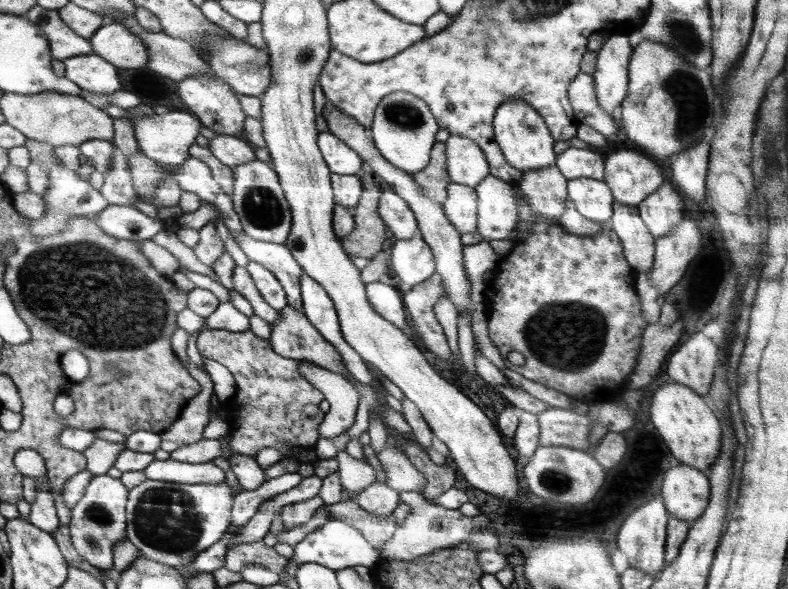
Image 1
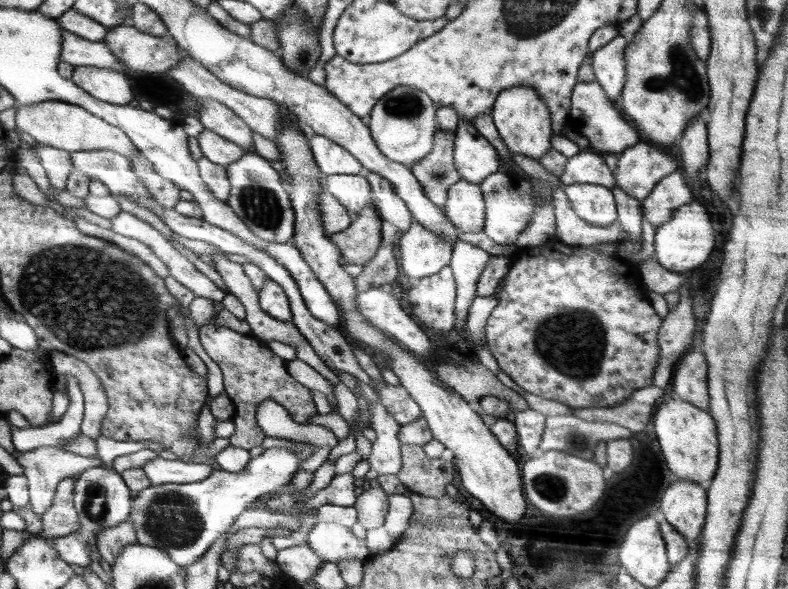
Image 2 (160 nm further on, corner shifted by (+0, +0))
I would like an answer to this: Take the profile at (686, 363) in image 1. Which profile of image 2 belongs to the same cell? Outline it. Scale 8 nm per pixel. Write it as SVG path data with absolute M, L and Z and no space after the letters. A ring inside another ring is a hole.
M690 349L679 360L672 376L672 386L682 400L709 410L709 392L707 387L707 360L703 351Z

